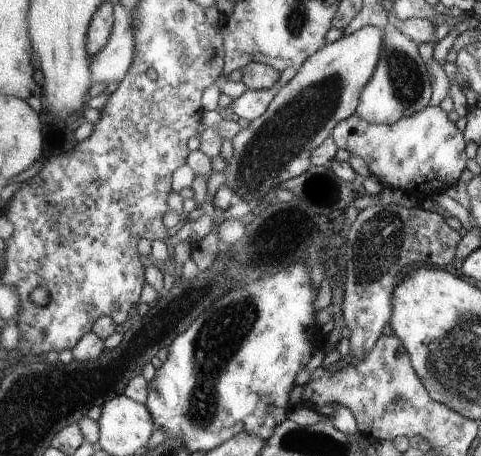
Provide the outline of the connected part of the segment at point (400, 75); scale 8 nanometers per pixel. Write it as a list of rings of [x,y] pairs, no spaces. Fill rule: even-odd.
[[[388,26],[384,38],[384,49],[376,73],[360,93],[360,104],[356,117],[371,124],[395,124],[413,116],[430,106],[432,86],[426,64],[419,55],[418,46],[408,35]]]

